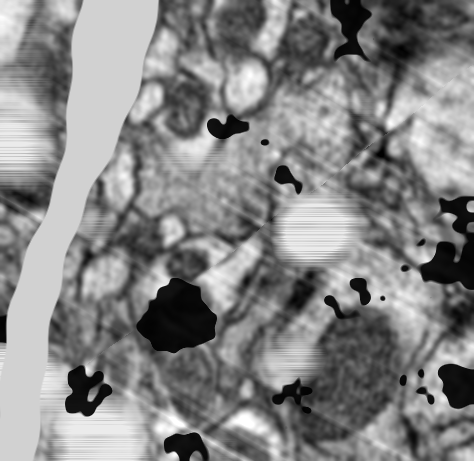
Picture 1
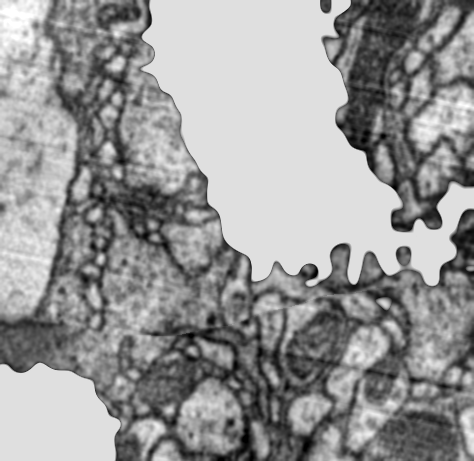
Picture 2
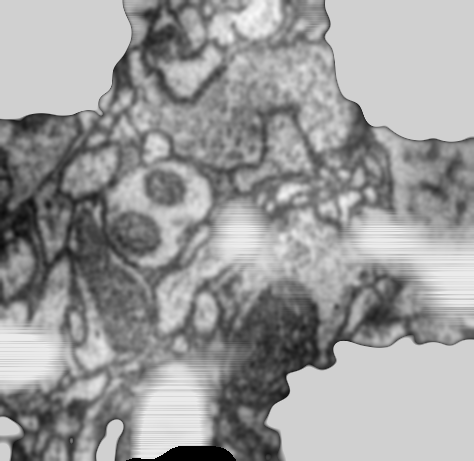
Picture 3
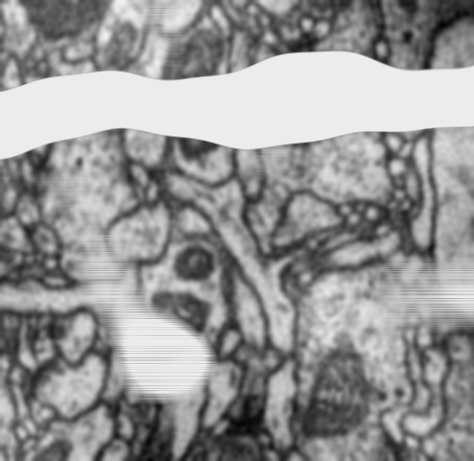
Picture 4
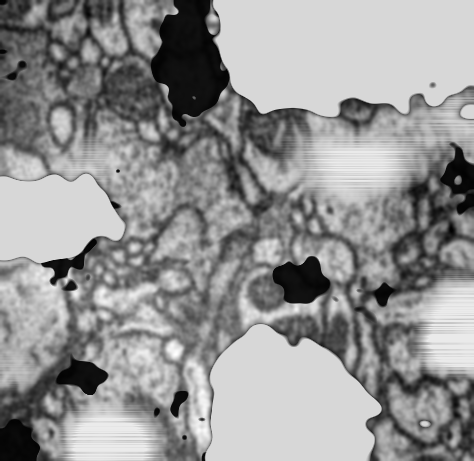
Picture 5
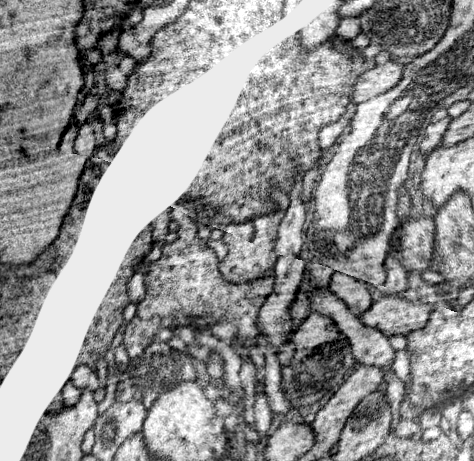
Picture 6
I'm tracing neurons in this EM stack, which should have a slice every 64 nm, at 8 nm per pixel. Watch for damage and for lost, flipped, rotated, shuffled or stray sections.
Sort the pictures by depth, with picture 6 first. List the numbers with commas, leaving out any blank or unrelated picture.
6, 2, 4, 5, 3, 1

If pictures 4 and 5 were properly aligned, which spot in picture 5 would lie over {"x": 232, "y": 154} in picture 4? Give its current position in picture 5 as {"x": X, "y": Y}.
{"x": 252, "y": 164}

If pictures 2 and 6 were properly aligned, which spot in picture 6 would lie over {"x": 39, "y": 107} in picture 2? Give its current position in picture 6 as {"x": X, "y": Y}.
{"x": 42, "y": 50}

